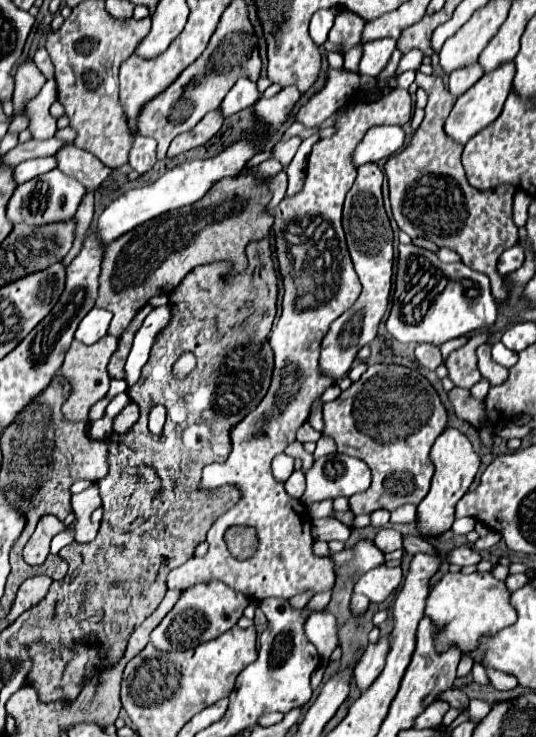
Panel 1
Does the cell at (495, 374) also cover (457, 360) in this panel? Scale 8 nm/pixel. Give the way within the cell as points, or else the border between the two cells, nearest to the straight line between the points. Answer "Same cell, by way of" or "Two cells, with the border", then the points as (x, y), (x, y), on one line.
Two cells, with the border (481, 377), (480, 370), (478, 369), (478, 356), (476, 355), (476, 349), (482, 343), (490, 341)

